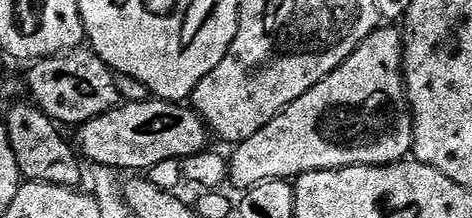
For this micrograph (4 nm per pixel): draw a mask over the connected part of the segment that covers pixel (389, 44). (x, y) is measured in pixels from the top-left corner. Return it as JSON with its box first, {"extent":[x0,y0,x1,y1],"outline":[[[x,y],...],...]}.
{"extent":[229,27,414,191],"outline":[[[377,27],[357,46],[353,55],[349,55],[349,59],[342,61],[324,81],[317,83],[312,89],[305,91],[305,95],[301,95],[301,99],[297,99],[289,107],[285,107],[285,111],[278,113],[264,129],[257,131],[257,135],[253,135],[247,141],[240,141],[234,146],[235,154],[230,154],[229,157],[229,181],[232,186],[235,184],[239,191],[246,191],[266,181],[294,179],[309,171],[344,169],[358,165],[395,165],[412,152],[414,144],[411,104],[407,98],[407,84],[403,81],[403,34],[395,27]]]}

